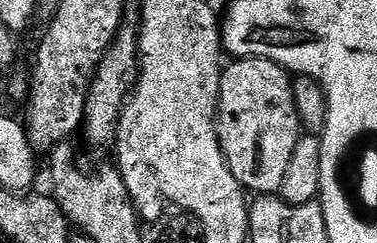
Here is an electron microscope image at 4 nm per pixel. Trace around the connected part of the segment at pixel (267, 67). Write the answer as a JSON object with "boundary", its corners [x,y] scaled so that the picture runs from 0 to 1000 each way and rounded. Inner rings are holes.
{"boundary":[[[634,235],[610,247],[586,292],[576,551],[586,564],[586,617],[613,687],[613,720],[623,720],[642,778],[671,802],[743,798],[745,761],[772,683],[775,626],[804,560],[777,387],[777,317],[767,288],[706,235]]]}

